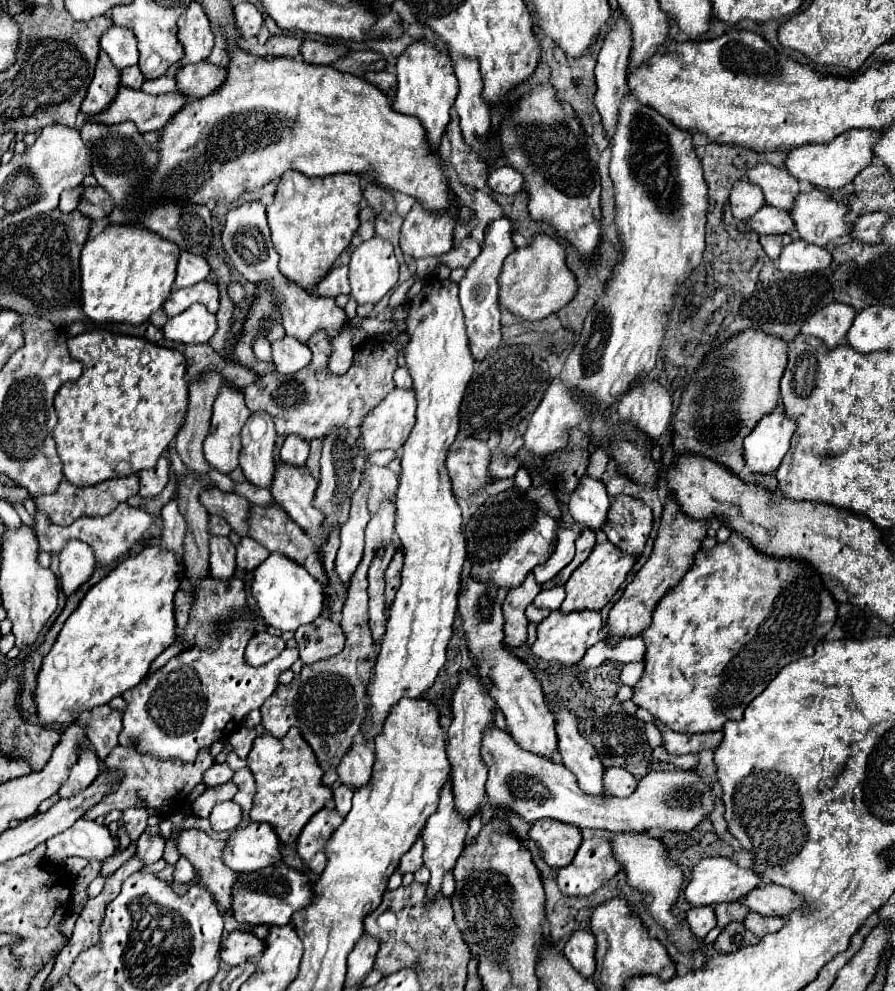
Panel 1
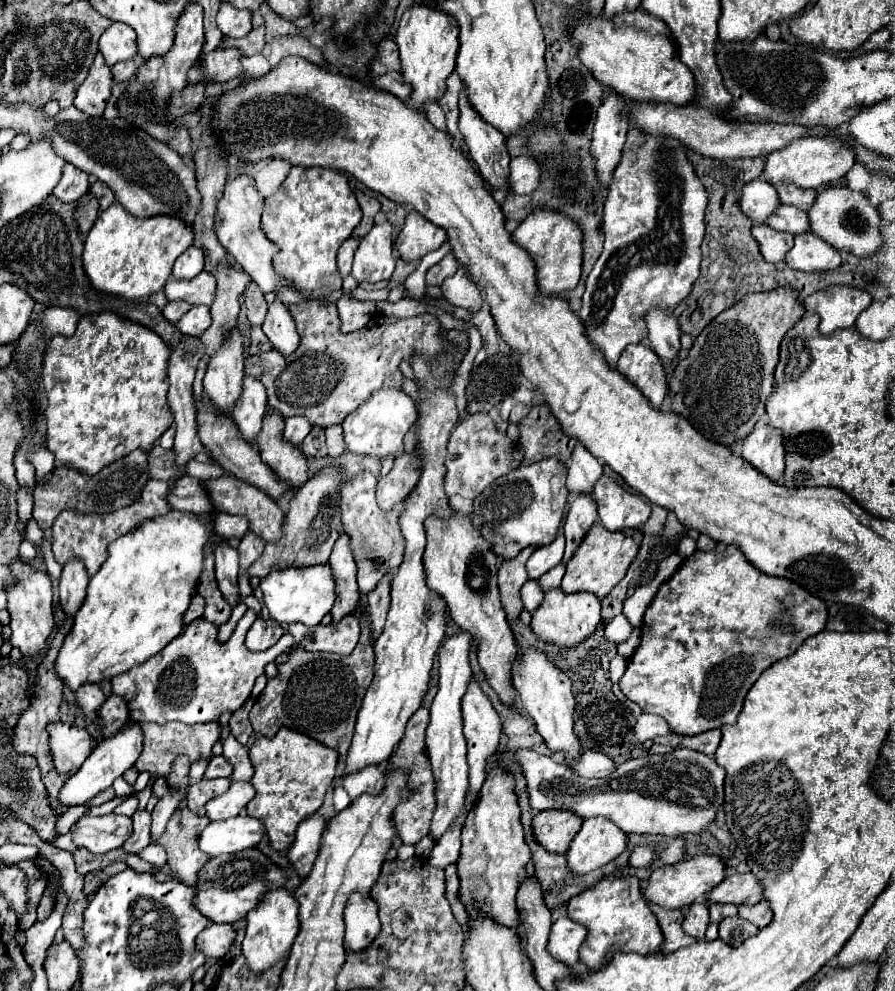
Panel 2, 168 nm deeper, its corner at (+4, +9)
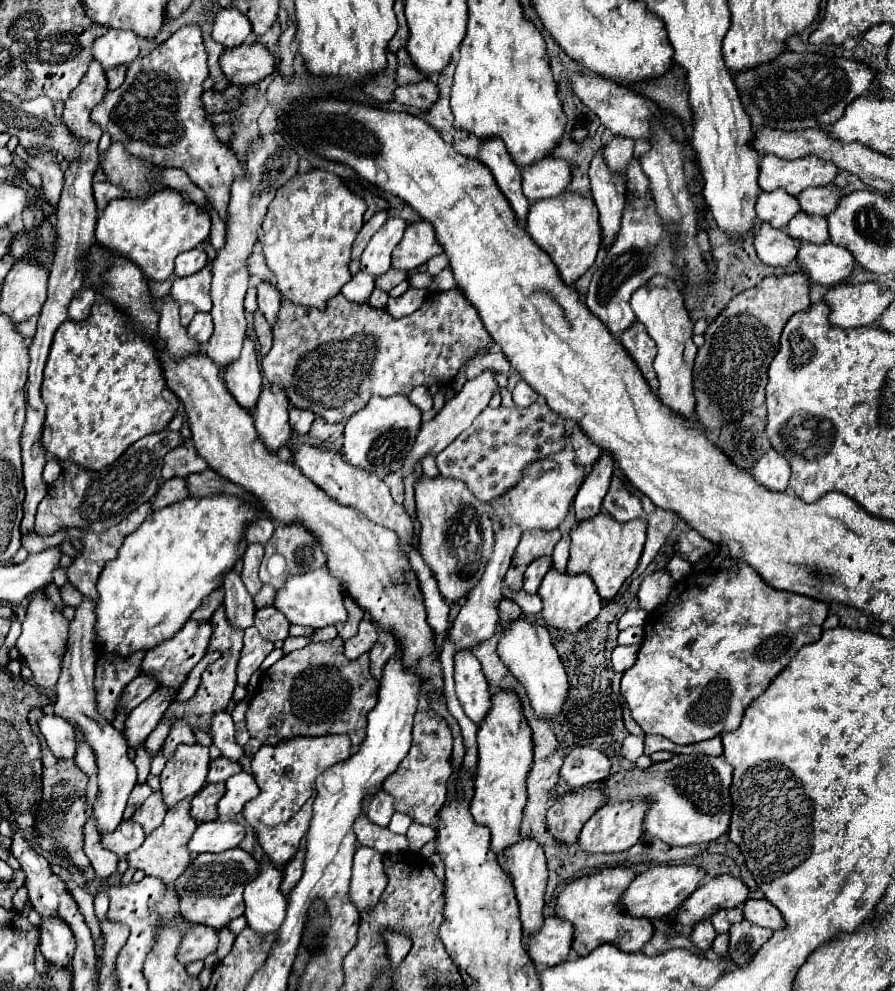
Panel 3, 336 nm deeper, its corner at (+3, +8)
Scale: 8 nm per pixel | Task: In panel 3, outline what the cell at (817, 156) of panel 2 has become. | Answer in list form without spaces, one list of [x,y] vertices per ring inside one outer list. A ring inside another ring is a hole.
[[[775,155],[761,157],[759,171],[759,187],[763,191],[785,189],[789,195],[799,195],[807,187],[827,185],[835,179],[839,169],[831,161],[823,161],[821,157],[807,155],[801,159],[779,159]]]

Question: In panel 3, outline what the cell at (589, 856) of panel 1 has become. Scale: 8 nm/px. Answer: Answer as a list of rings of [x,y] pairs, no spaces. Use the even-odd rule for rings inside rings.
[[[637,801],[603,805],[583,827],[579,847],[585,853],[621,853],[641,837],[643,807]]]

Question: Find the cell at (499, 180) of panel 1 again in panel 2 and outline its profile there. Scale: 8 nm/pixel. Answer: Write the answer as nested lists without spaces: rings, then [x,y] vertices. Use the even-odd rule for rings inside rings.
[[[518,156],[510,162],[510,188],[514,194],[530,194],[538,188],[542,166],[532,156]]]

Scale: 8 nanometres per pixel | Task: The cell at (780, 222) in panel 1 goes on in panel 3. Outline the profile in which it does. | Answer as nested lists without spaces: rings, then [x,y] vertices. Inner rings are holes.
[[[801,211],[783,227],[783,231],[787,235],[791,235],[793,239],[803,239],[803,241],[811,241],[811,243],[823,243],[829,239],[825,217],[807,215]]]

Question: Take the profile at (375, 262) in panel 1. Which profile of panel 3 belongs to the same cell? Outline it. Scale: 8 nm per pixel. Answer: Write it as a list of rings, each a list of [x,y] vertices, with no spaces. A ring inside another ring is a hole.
[[[389,217],[387,223],[371,237],[361,255],[361,271],[381,277],[391,269],[391,251],[401,241],[407,223],[399,217]]]

